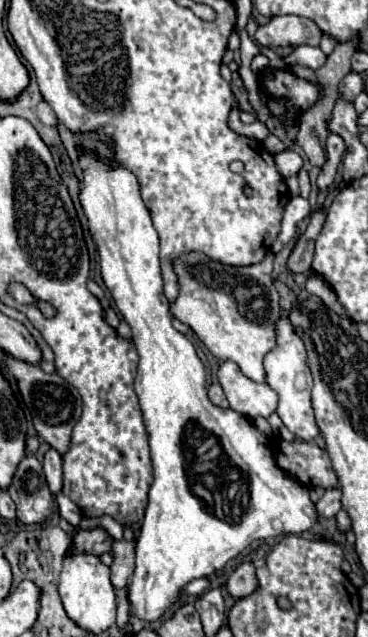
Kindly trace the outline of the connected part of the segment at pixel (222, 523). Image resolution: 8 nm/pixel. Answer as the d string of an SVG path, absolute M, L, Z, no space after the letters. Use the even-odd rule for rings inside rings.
M82 155L80 157L80 169L84 171L84 179L82 179L82 191L80 191L80 203L82 209L88 217L88 227L90 233L98 245L98 253L100 253L100 269L102 269L102 279L106 283L106 287L110 289L114 303L118 307L118 311L122 313L122 317L126 319L126 323L132 329L132 339L136 343L138 355L140 355L140 363L138 363L138 375L134 381L134 389L140 401L140 409L144 415L144 425L148 431L148 443L150 443L150 457L152 457L152 467L154 467L154 483L150 487L148 493L148 507L146 507L146 515L144 515L144 523L138 535L138 543L136 543L136 571L128 583L128 601L130 607L134 611L134 615L142 621L158 621L182 595L182 589L186 587L186 583L190 583L192 579L200 579L200 577L210 577L214 571L220 571L232 557L236 557L240 551L244 551L252 541L256 539L266 539L266 537L276 537L276 535L298 535L306 529L310 529L316 523L316 507L308 497L308 487L300 485L300 481L296 481L294 477L286 475L274 459L272 447L268 445L266 437L258 431L258 427L244 415L232 411L232 409L220 409L218 405L212 405L212 401L208 399L208 387L206 387L206 369L202 365L202 361L196 355L194 345L180 333L174 329L172 325L172 315L170 315L170 305L162 305L162 273L160 273L160 259L158 259L158 233L152 225L150 213L140 197L140 185L138 179L126 171L124 167L120 167L114 161L102 163L96 161L92 155Z

